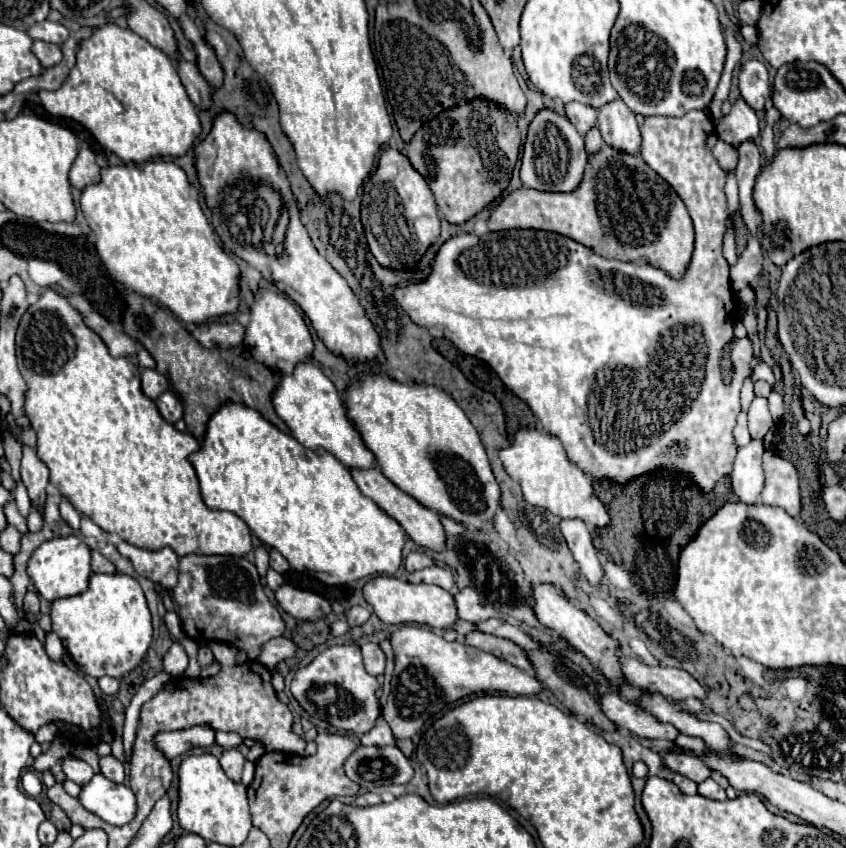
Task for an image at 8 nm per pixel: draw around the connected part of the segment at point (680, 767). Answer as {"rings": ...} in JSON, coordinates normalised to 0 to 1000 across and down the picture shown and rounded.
{"rings":[[[783,888],[783,897],[790,907],[823,923],[830,923],[832,919],[839,916],[839,904],[827,893],[816,893],[811,888]]]}

